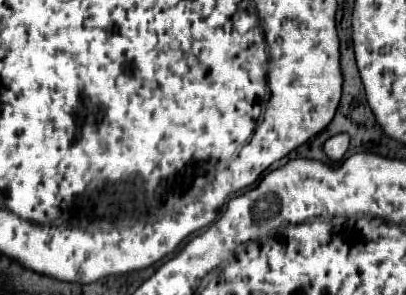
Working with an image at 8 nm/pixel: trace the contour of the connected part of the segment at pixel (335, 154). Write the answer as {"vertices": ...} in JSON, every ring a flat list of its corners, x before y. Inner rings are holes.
{"vertices":[[338,133,324,143,324,151,326,151,328,159,336,163,344,157,344,153,348,151,348,145,350,145,350,135,348,133]]}

